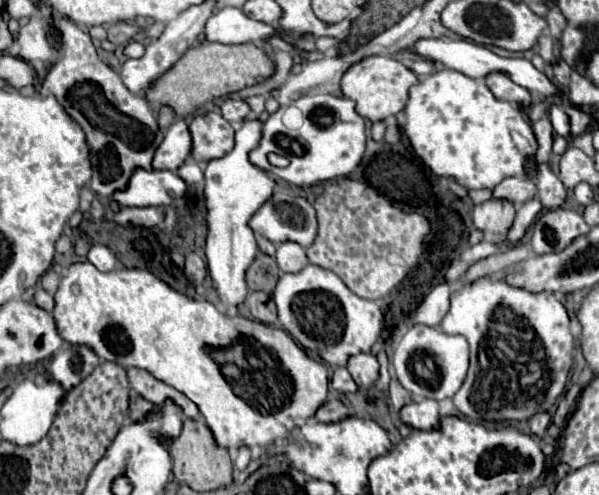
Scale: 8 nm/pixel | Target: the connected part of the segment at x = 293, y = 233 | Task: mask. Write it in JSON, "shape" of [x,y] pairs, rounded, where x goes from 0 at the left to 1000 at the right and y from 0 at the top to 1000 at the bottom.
{"shape":[[[461,390],[427,426],[427,434],[417,442],[417,459],[424,471],[451,483],[457,495],[467,495],[474,487],[494,487],[497,495],[514,503],[524,491],[531,455],[528,455],[528,426],[508,398],[484,398],[477,390]]]}

